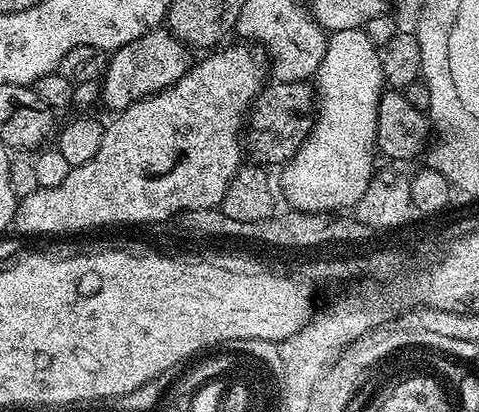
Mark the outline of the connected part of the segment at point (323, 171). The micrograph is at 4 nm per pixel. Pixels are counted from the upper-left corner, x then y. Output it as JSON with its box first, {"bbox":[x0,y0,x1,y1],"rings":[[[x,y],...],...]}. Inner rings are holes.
{"bbox":[280,29,384,213],"rings":[[[365,29],[360,30],[335,30],[329,35],[326,51],[324,52],[324,60],[318,68],[316,75],[316,113],[314,115],[314,126],[310,130],[309,136],[304,140],[304,144],[296,152],[296,156],[292,156],[292,160],[281,167],[282,186],[280,182],[280,194],[286,197],[286,206],[292,210],[303,210],[305,213],[320,213],[322,211],[346,212],[349,211],[360,200],[360,196],[364,196],[364,188],[368,188],[368,180],[376,173],[376,165],[374,166],[374,154],[376,158],[376,108],[380,104],[380,96],[384,89],[384,79],[382,77],[382,55],[379,47],[372,44],[372,40],[368,40]]]}

